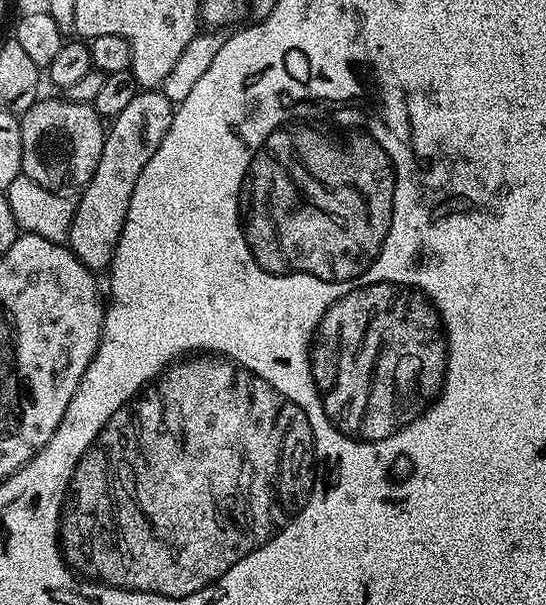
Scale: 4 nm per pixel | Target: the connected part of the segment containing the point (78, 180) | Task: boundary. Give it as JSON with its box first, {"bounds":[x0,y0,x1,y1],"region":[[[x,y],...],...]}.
{"bounds":[19,96,106,191],"region":[[[58,96],[49,101],[37,99],[19,118],[22,135],[20,172],[53,191],[79,190],[88,184],[98,167],[98,159],[102,159],[106,121],[92,103],[72,102]]]}

